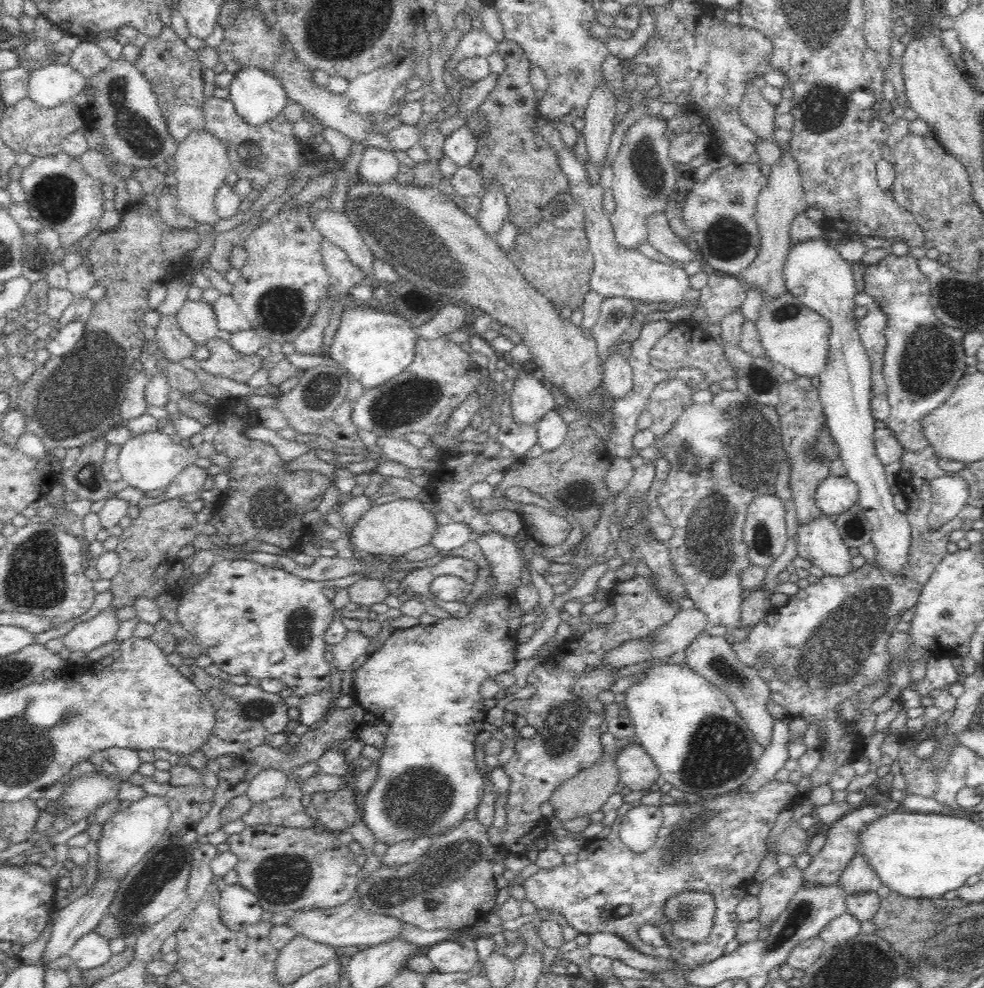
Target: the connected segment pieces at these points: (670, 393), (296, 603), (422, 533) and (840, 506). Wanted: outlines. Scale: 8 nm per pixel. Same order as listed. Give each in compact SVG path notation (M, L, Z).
M676 379L656 386L647 406L648 414L652 417L650 430L656 442L662 442L670 434L671 426L679 421L684 409L694 403L694 390Z
M220 558L214 566L202 575L202 580L196 582L192 589L184 594L178 601L176 622L187 630L194 638L194 643L200 650L200 654L205 654L212 659L212 663L219 666L221 671L227 672L229 676L246 676L248 678L258 678L258 680L278 679L292 690L294 695L304 696L304 694L312 694L312 692L320 692L326 684L330 682L330 666L324 659L326 652L326 643L324 642L324 632L330 626L332 618L336 615L336 607L333 601L328 600L324 596L326 582L313 582L303 580L301 577L294 576L292 573L279 569L278 567L270 567L246 561L246 559L224 559Z
M396 499L385 504L372 506L353 528L351 544L357 550L368 552L377 558L402 559L402 556L407 552L430 545L440 523L442 522L436 519L436 515L424 508L418 499Z
M827 476L817 488L815 503L824 517L839 515L854 506L859 490L847 476Z

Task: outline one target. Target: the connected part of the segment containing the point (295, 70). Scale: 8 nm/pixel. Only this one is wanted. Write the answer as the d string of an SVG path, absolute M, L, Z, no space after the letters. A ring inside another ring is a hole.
M290 51L284 53L283 57L278 59L274 65L274 72L277 72L277 78L279 78L279 82L284 87L290 101L298 103L306 113L314 114L314 117L323 124L324 128L337 130L344 136L351 138L354 143L360 142L366 147L383 148L384 150L392 151L390 142L386 139L386 133L376 134L370 129L375 122L374 120L359 118L359 116L353 114L349 110L346 93L344 95L333 94L328 91L327 87L318 87L310 77L312 76L311 71L311 69L300 63L298 57L294 57L294 53L290 53Z

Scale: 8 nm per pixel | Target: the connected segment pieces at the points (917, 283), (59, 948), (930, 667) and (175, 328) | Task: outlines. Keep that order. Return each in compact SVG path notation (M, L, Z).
M910 253L882 257L866 268L864 280L865 293L876 300L878 308L890 319L883 370L891 408L886 427L898 440L904 456L920 454L929 447L922 419L942 406L965 376L967 365L962 349L965 334L956 328L945 328L935 320L929 278L921 273L919 260Z
M98 877L94 886L89 889L86 895L69 905L64 904L57 906L57 917L54 921L52 937L43 952L43 958L52 962L58 960L60 956L66 955L66 952L68 952L82 936L95 931L103 920L103 917L108 913L108 906L110 906L112 898L114 898L114 892L116 892L118 885L116 881L104 881L104 879Z
M930 656L927 658L926 676L917 684L917 691L922 697L933 690L948 689L954 682L959 682L956 667L952 666L950 657Z
M178 314L161 315L155 331L156 343L162 347L166 359L172 360L172 363L180 363L194 356L197 345L180 329Z

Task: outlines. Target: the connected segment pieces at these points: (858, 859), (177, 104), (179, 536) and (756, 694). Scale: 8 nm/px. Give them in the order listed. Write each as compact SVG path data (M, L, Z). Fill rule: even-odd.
M856 854L852 858L838 883L844 889L846 898L858 893L876 893L881 886L878 875L860 854Z
M164 26L157 39L150 39L141 48L135 65L138 73L150 81L164 121L168 125L168 133L172 135L176 146L186 140L187 136L204 129L203 68L196 50L189 48L172 27Z
M165 497L160 503L140 510L139 516L119 536L115 551L120 555L121 563L118 574L111 578L112 586L109 590L114 595L111 606L122 608L134 604L139 597L155 600L163 594L163 578L167 568L178 561L178 552L186 544L192 543L200 533L200 528L201 524L188 508L188 502L181 498Z
M704 631L697 640L685 650L688 666L694 673L708 679L715 684L734 705L738 716L741 716L748 728L754 733L754 738L762 747L762 750L770 746L776 720L768 711L768 701L771 700L771 692L767 682L759 675L756 668L742 664L738 655L731 647L731 643L724 637L714 637Z

